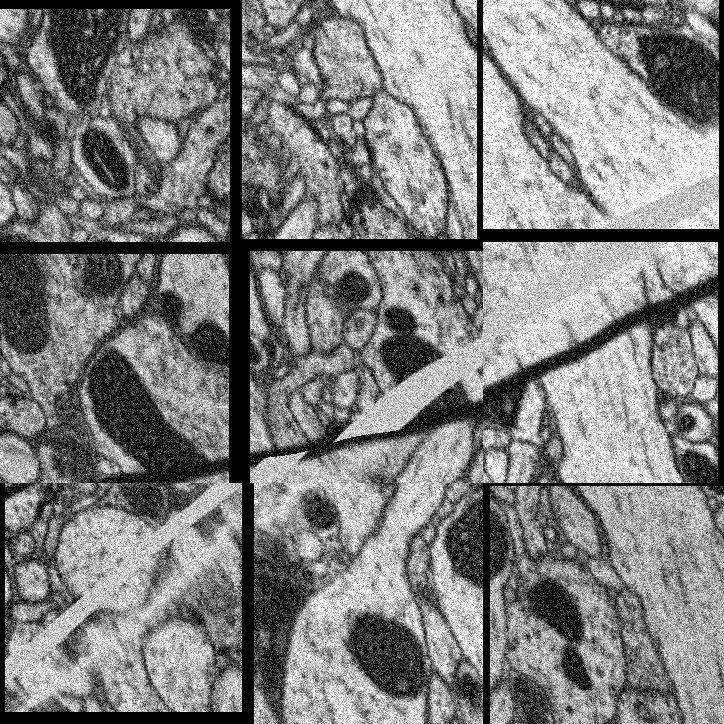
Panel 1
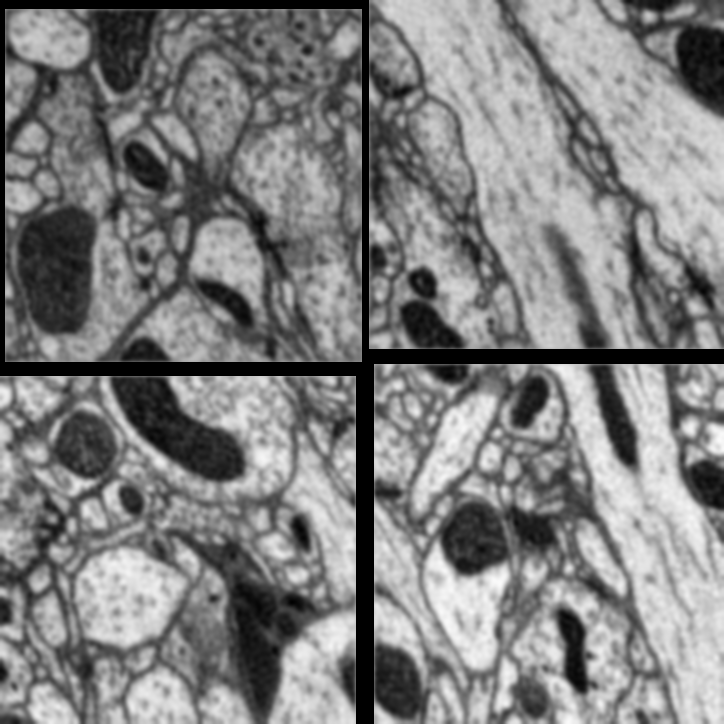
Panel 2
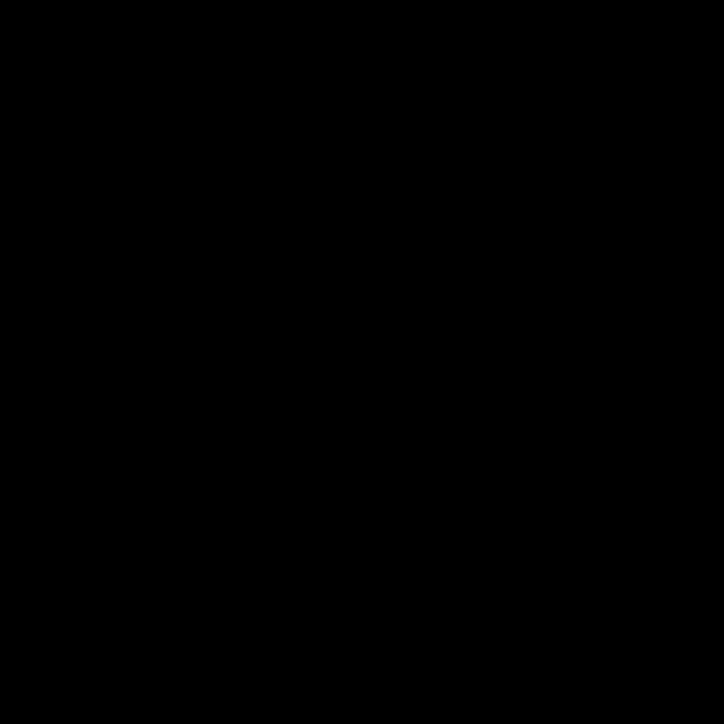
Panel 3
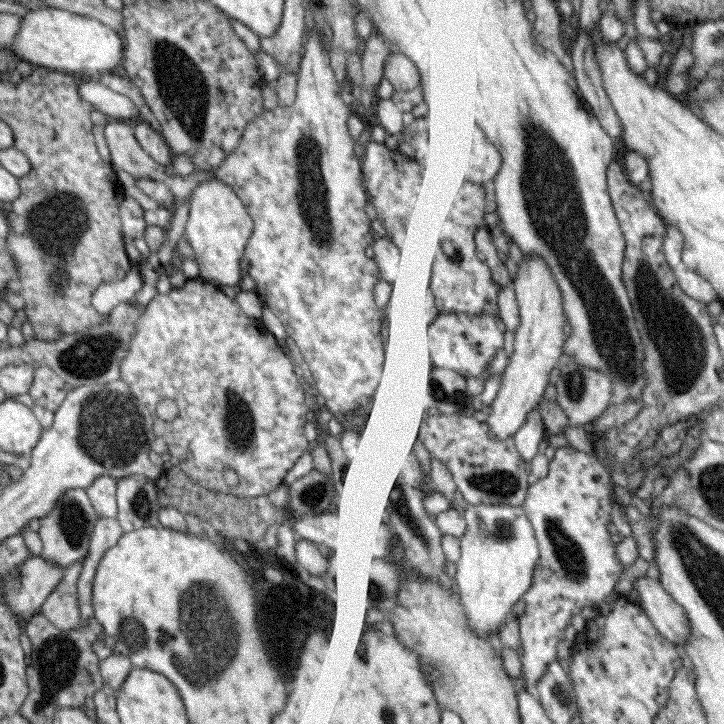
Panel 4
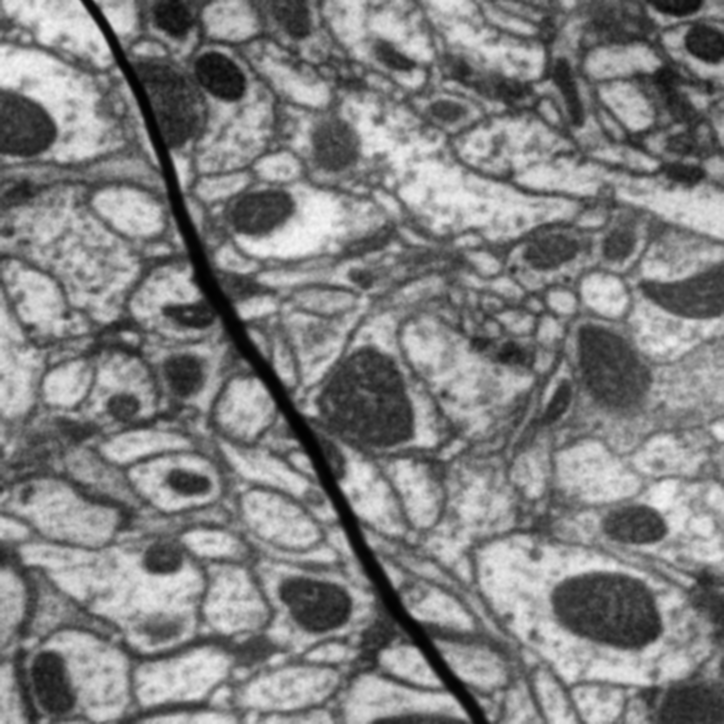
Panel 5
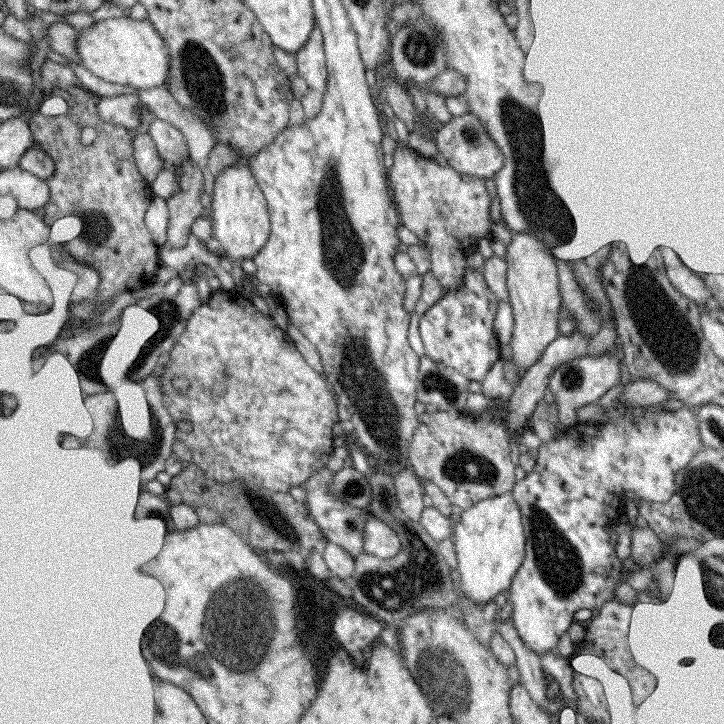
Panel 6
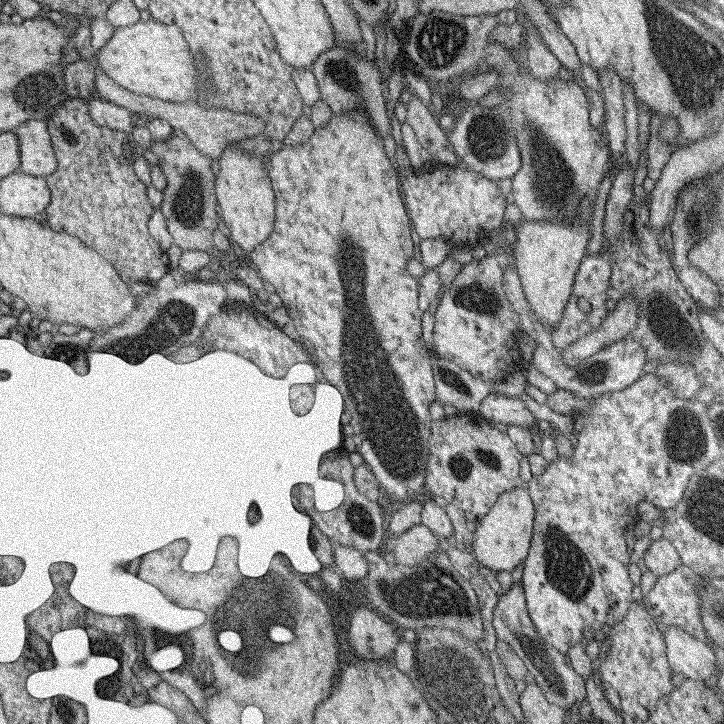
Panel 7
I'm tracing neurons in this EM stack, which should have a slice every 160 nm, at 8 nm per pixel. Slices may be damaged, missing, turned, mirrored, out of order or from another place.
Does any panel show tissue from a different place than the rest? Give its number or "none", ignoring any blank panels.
5

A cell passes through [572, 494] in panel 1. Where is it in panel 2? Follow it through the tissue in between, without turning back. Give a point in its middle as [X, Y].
[589, 541]

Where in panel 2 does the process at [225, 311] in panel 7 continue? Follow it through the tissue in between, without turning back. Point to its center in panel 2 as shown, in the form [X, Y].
[206, 414]

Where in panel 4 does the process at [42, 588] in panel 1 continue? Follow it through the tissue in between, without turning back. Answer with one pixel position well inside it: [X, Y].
[61, 607]

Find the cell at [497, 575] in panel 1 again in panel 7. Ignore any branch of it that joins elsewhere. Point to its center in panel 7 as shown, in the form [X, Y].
[502, 540]

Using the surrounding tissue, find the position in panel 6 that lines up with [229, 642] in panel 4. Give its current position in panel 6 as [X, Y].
[245, 645]

